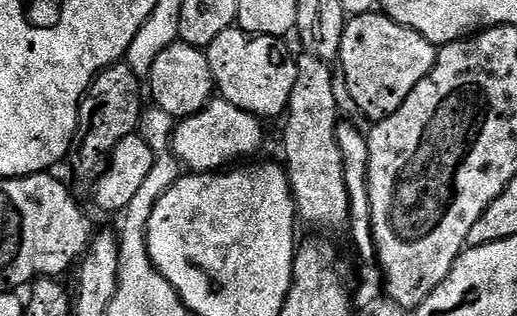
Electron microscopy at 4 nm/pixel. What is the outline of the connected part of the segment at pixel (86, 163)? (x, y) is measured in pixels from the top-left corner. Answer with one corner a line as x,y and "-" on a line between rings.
125,60
109,65
107,69
96,75
96,79
87,87
82,97
78,108
74,143
70,146
68,166
70,165
76,180
97,182
110,160
110,154
120,143
120,139
135,136
143,120
141,119
142,93
144,97
143,82

